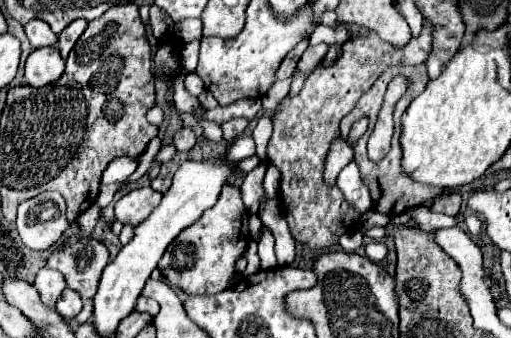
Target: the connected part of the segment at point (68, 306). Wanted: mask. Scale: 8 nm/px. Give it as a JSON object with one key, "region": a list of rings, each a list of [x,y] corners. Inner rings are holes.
{"region":[[[65,288],[55,308],[57,308],[57,312],[59,312],[65,320],[71,320],[71,318],[75,318],[75,316],[81,312],[83,302],[81,302],[81,298],[79,298],[79,294],[77,294],[75,290]]]}

